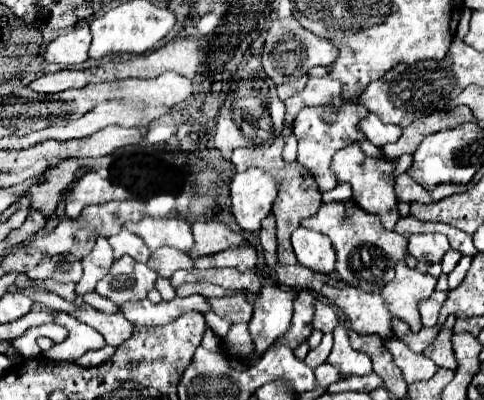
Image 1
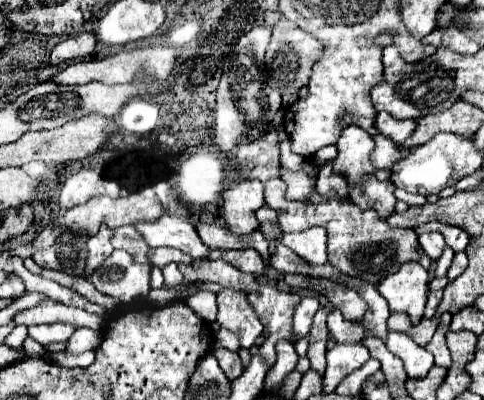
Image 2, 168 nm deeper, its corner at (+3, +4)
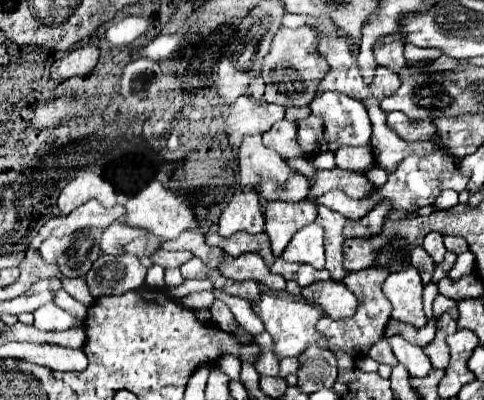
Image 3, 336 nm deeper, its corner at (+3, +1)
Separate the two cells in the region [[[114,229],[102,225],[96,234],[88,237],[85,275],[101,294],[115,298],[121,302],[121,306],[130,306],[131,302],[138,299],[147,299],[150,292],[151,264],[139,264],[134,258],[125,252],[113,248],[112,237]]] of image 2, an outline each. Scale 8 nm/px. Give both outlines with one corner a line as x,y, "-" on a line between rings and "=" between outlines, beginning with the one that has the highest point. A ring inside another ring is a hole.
102,225
96,234
88,237
87,250
88,258
86,261
85,275
89,276
102,265
102,262
109,258
113,253
112,237
114,229
=
115,249
88,277
98,292
115,298
121,306
130,306
133,301
147,299
150,271
151,264
139,264
128,252

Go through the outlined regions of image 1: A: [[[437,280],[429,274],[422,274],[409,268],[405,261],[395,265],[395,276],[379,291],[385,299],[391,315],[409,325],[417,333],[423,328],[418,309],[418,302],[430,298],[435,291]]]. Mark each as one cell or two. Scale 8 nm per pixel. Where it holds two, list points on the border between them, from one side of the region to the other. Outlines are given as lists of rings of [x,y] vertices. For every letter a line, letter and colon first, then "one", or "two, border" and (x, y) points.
A: one

